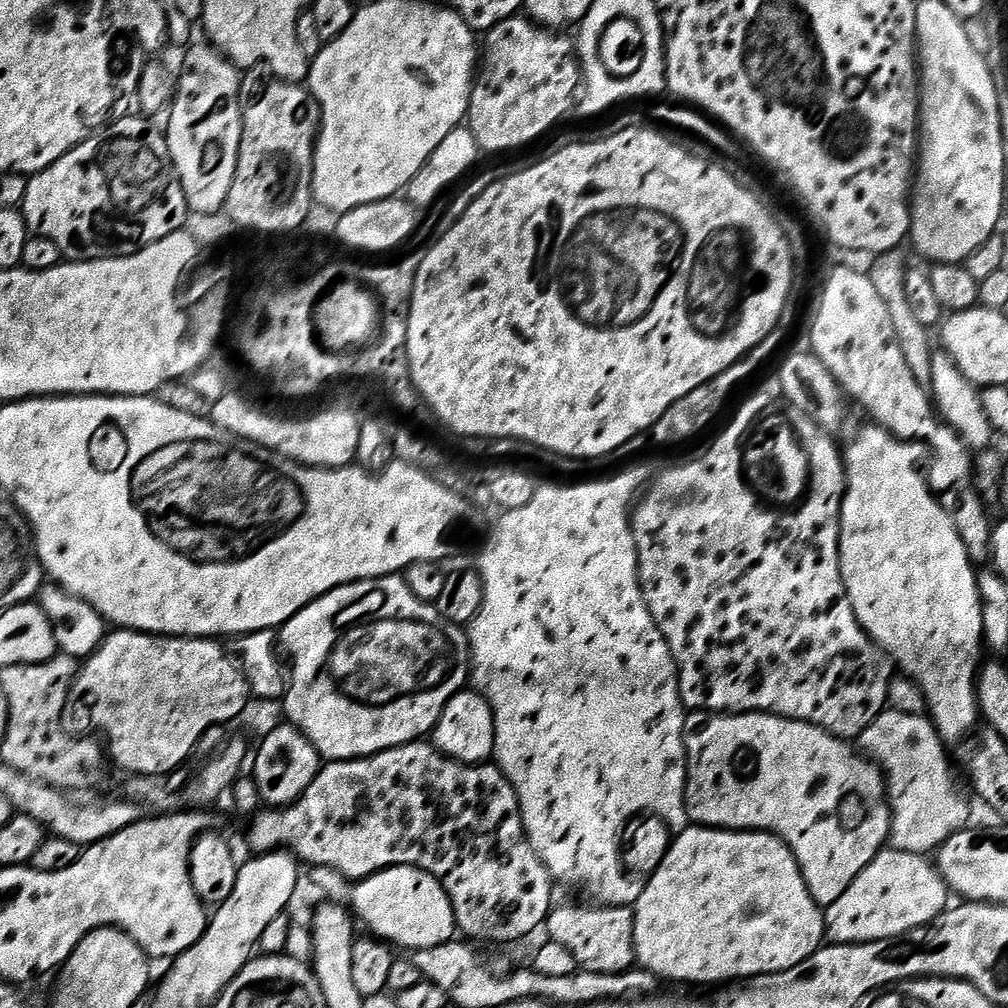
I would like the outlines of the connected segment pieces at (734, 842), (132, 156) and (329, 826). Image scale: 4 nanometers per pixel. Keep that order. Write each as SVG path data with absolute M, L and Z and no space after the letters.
M689 826L679 833L671 841L668 853L662 859L661 864L657 869L653 870L652 874L647 877L642 894L638 897L634 905L636 921L634 922L634 946L636 947L636 964L643 968L646 972L653 972L661 981L664 980L681 980L684 984L716 984L712 986L720 986L725 982L739 982L749 979L754 976L765 976L771 972L781 972L782 970L790 970L794 966L798 966L798 962L806 962L806 958L814 955L818 949L825 943L826 929L824 927L824 912L821 905L817 904L815 898L810 894L808 883L802 878L802 870L798 866L798 862L794 858L794 854L784 845L784 842L778 839L777 836L770 832L750 832L747 830L725 830L722 828L709 828L707 826Z
M140 116L113 119L108 127L92 133L77 148L58 158L58 162L29 179L22 205L24 221L31 235L50 238L58 246L61 257L79 262L127 256L187 225L184 223L190 219L188 203L170 158L168 137L150 121L143 120L148 118Z
M428 742L403 744L373 756L362 756L358 760L334 760L325 763L314 778L314 782L310 782L307 790L296 799L296 803L288 805L287 808L261 811L252 821L254 822L252 829L248 832L248 840L252 843L253 849L251 851L253 853L263 854L287 850L305 865L333 868L335 872L342 874L350 882L359 882L366 879L367 876L373 876L382 870L397 868L398 866L410 866L411 868L426 870L435 880L440 881L446 890L456 915L456 927L461 933L465 932L469 936L465 937L472 942L489 940L492 944L508 944L511 940L520 940L523 936L530 935L539 924L541 927L547 921L548 913L554 907L552 875L549 874L548 867L544 865L542 858L538 858L538 854L530 846L528 837L524 835L524 823L520 817L520 803L516 797L516 791L512 788L512 783L500 773L495 763L459 764Z

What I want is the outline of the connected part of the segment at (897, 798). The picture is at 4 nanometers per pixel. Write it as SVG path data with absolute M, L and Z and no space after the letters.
M886 710L866 726L858 738L858 748L879 764L888 785L888 802L892 805L891 847L928 856L939 850L955 832L969 827L968 800L956 785L956 776L948 761L949 749L927 715Z

